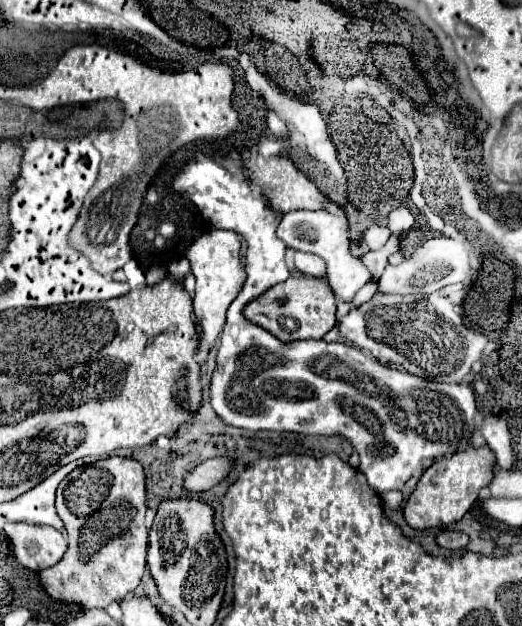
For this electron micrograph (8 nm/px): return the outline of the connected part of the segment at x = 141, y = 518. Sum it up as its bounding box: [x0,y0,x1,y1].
[39,458,149,610]

